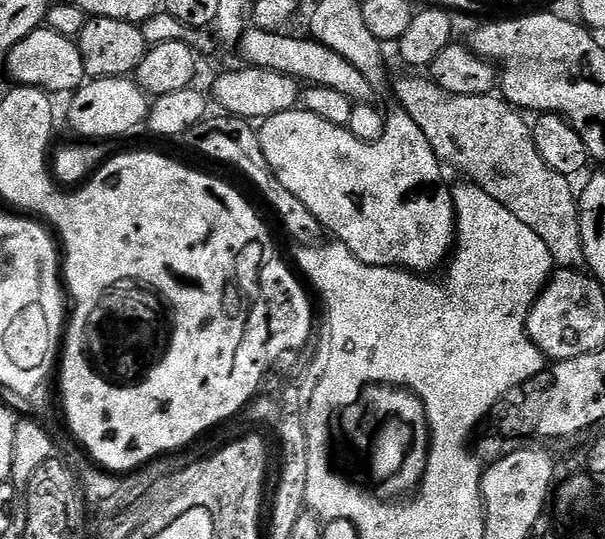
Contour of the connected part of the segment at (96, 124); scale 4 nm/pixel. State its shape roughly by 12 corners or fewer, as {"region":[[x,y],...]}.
{"region":[[89,79],[68,104],[77,137],[108,142],[148,119],[131,79]]}

